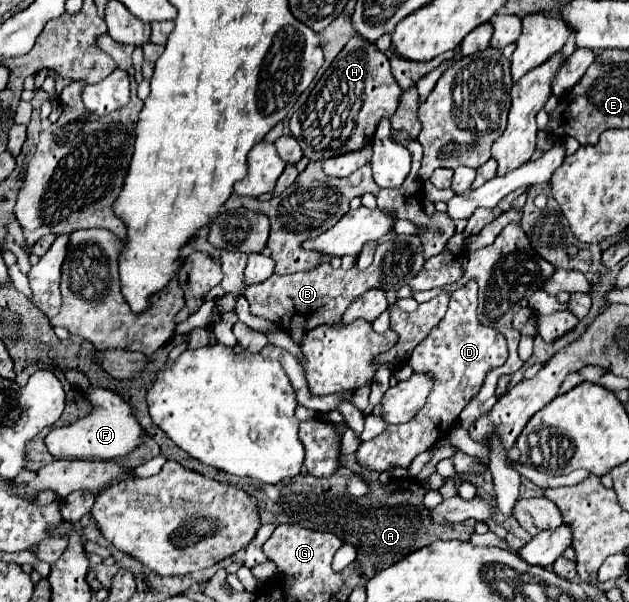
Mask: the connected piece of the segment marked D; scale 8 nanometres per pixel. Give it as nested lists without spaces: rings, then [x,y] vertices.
[[[469,281],[469,283],[463,285],[463,289],[457,289],[451,295],[451,303],[449,303],[449,309],[447,309],[443,321],[439,321],[439,325],[435,325],[429,331],[429,337],[425,337],[425,341],[421,341],[421,345],[417,345],[417,349],[413,349],[413,353],[409,357],[409,365],[413,367],[413,371],[429,371],[435,377],[435,385],[433,385],[433,389],[431,389],[431,393],[427,397],[425,407],[411,421],[407,421],[405,425],[389,425],[375,439],[363,441],[359,445],[359,451],[357,451],[357,461],[365,463],[367,467],[371,467],[375,471],[389,471],[395,465],[409,467],[409,463],[413,461],[415,455],[423,453],[435,441],[439,441],[439,439],[449,435],[449,429],[453,429],[455,423],[459,421],[461,409],[479,391],[479,387],[481,387],[481,383],[485,379],[485,373],[489,369],[499,367],[499,365],[505,363],[505,359],[507,359],[507,341],[505,341],[505,337],[497,329],[481,325],[477,321],[475,309],[477,309],[477,281]]]

